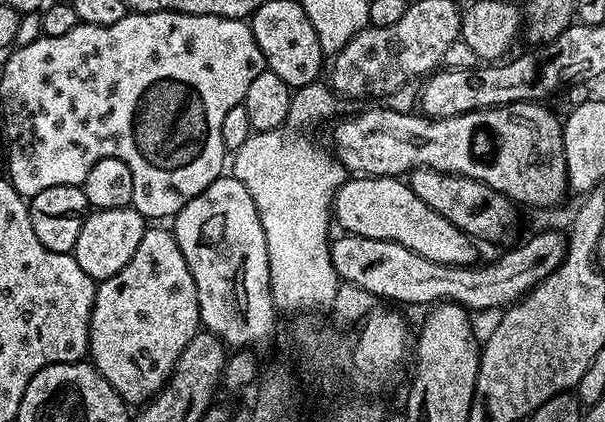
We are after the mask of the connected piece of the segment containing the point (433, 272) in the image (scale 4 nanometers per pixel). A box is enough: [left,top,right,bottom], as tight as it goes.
[329,230,568,312]

